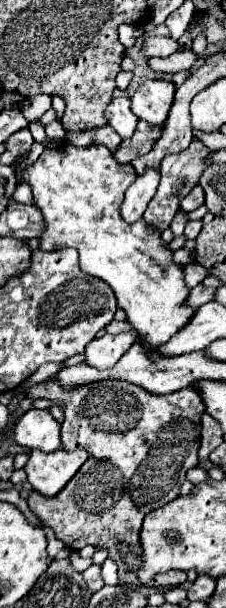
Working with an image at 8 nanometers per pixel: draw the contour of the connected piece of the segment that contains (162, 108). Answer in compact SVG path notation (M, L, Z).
M145 81L131 97L133 113L151 127L163 125L173 103L175 85L169 81Z

